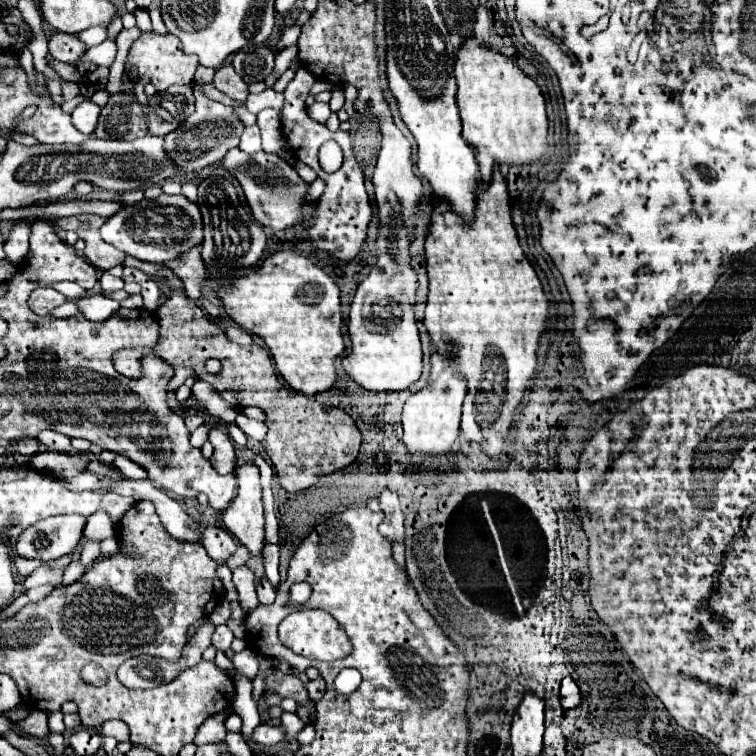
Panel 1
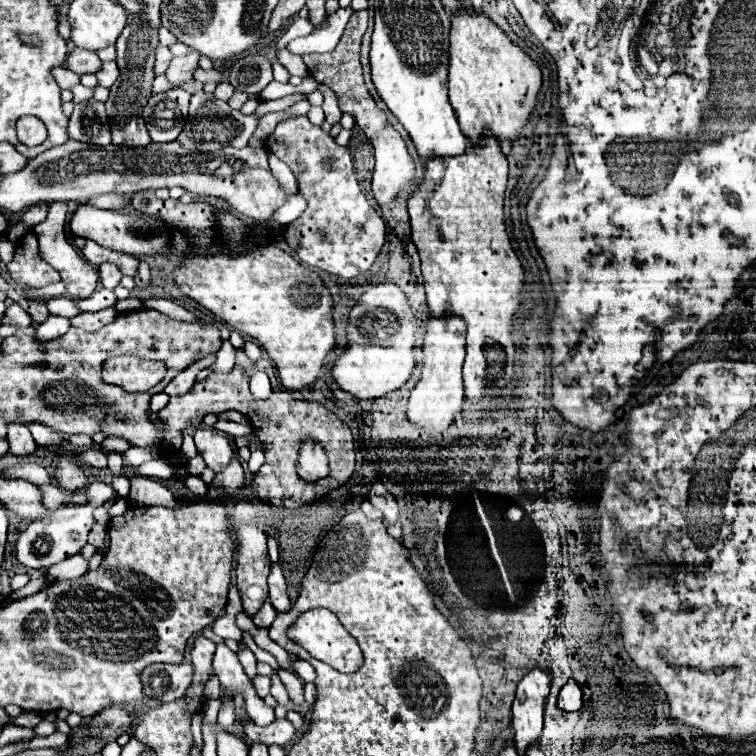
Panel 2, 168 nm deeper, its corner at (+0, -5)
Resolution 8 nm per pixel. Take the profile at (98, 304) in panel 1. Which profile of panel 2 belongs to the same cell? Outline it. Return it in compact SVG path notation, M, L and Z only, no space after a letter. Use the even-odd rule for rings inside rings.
M54 297L54 299L46 301L46 305L48 305L48 311L52 315L62 315L62 317L68 317L68 319L72 319L80 313L80 309L78 309L78 305L72 297Z

